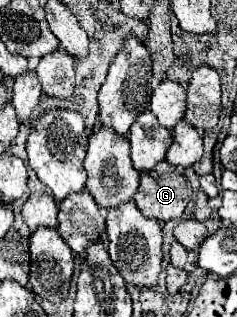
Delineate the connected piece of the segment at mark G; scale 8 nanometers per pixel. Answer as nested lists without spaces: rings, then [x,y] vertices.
[[[161,161],[151,173],[141,173],[135,203],[147,217],[169,221],[181,217],[191,201],[191,185],[179,167]]]

